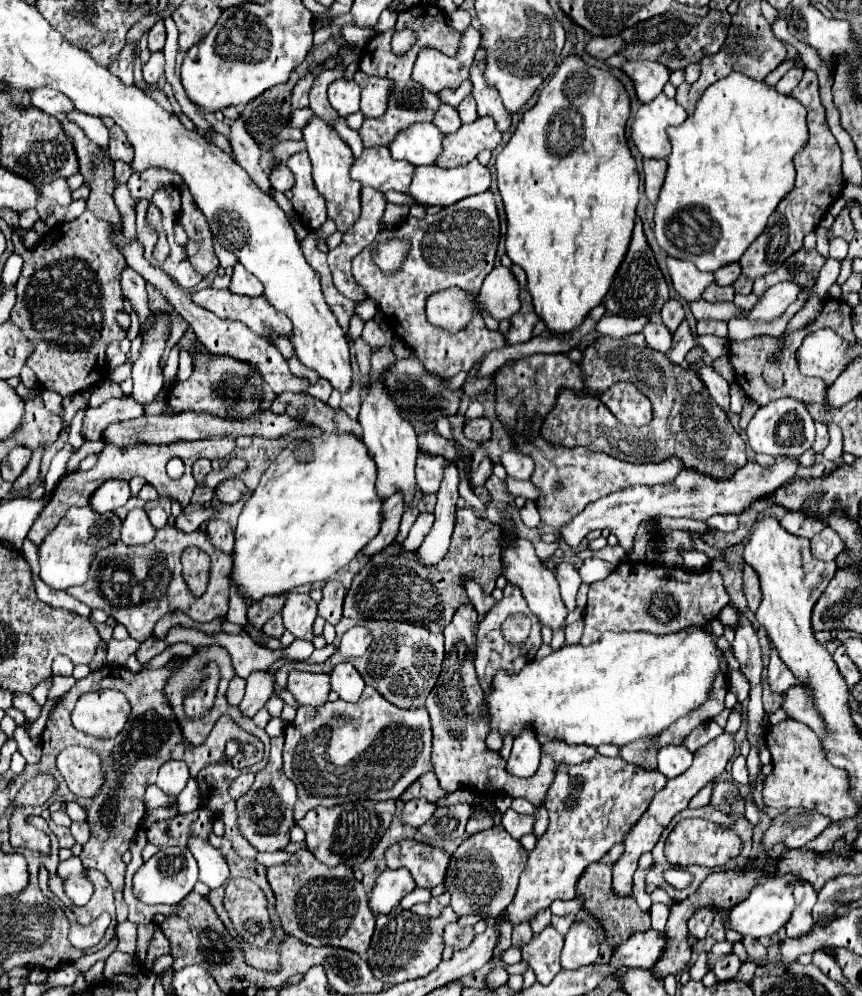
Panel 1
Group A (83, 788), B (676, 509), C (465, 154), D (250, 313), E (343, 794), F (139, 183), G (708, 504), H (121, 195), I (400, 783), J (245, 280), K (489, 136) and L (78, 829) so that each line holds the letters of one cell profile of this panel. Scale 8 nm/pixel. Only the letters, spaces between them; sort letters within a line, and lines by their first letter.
A
B G
C K
D
E I
F
H
J
L

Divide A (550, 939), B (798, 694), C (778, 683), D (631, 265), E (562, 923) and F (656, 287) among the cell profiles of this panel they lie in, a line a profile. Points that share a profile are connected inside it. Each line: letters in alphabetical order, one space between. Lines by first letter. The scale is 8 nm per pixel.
A
B
C
D F
E

